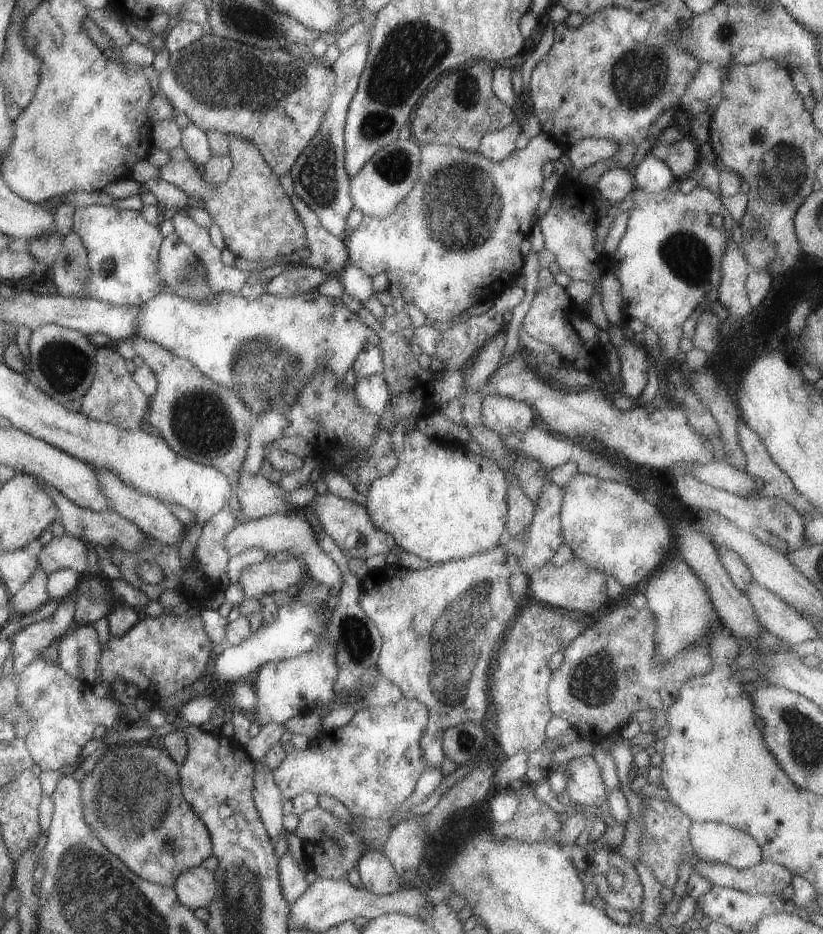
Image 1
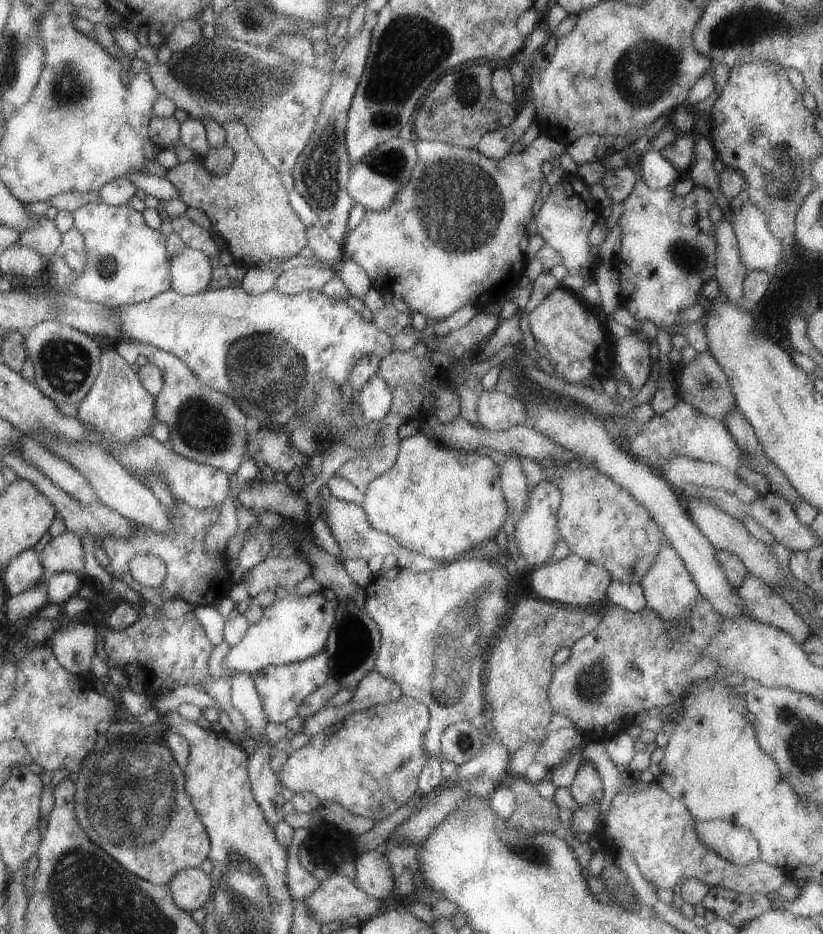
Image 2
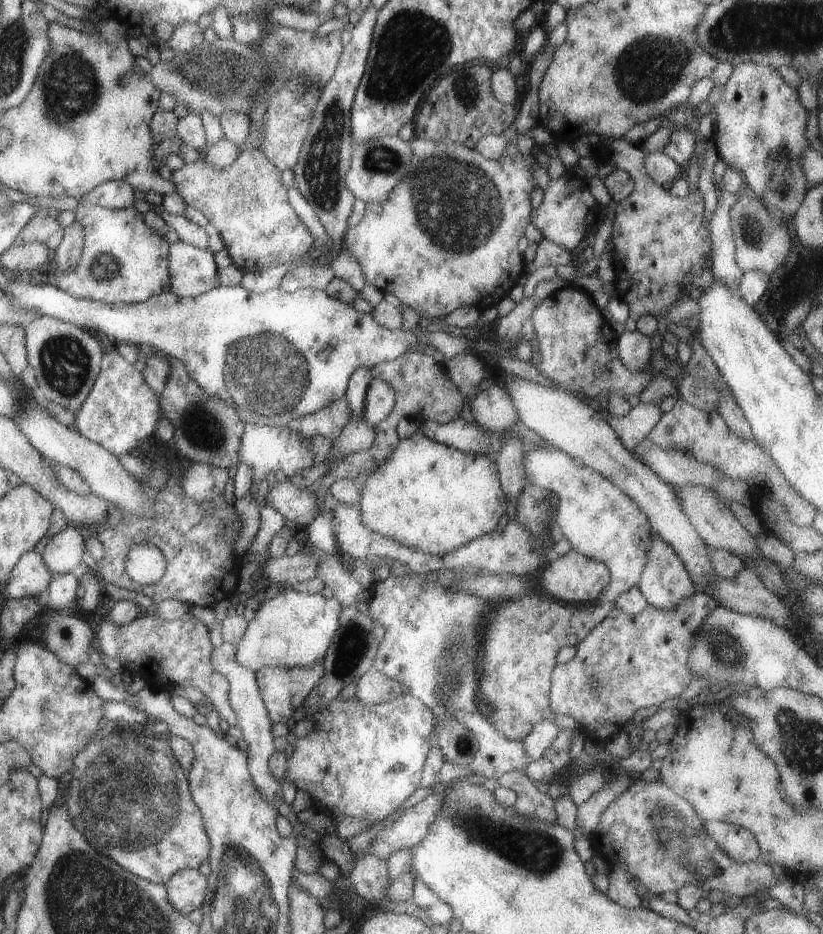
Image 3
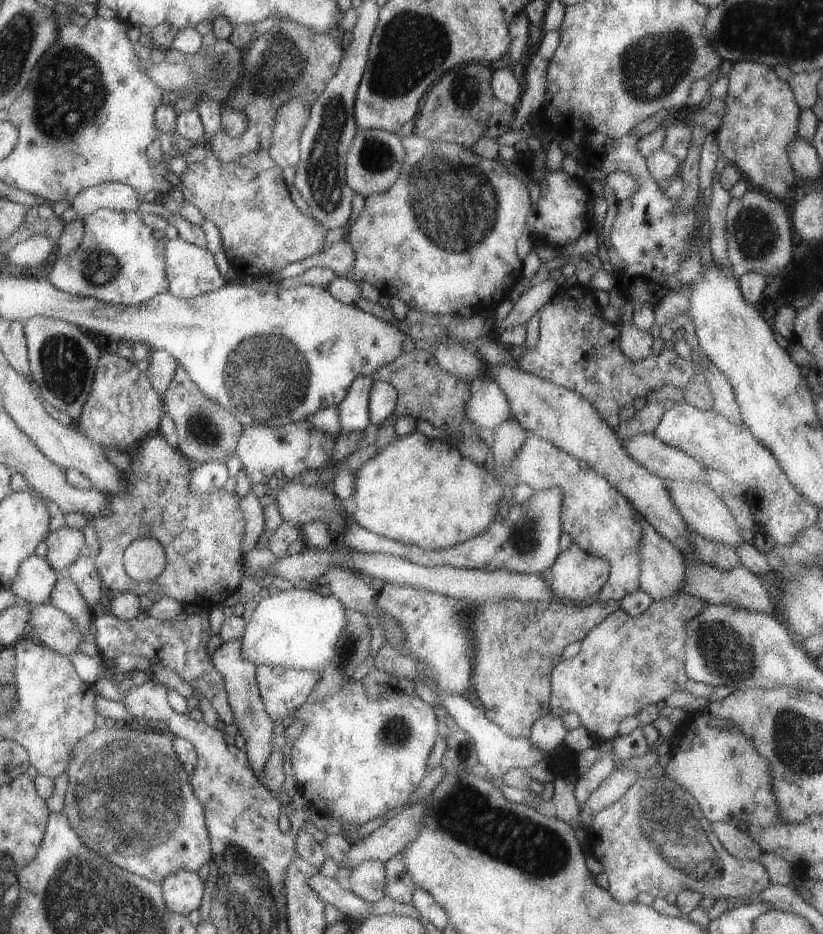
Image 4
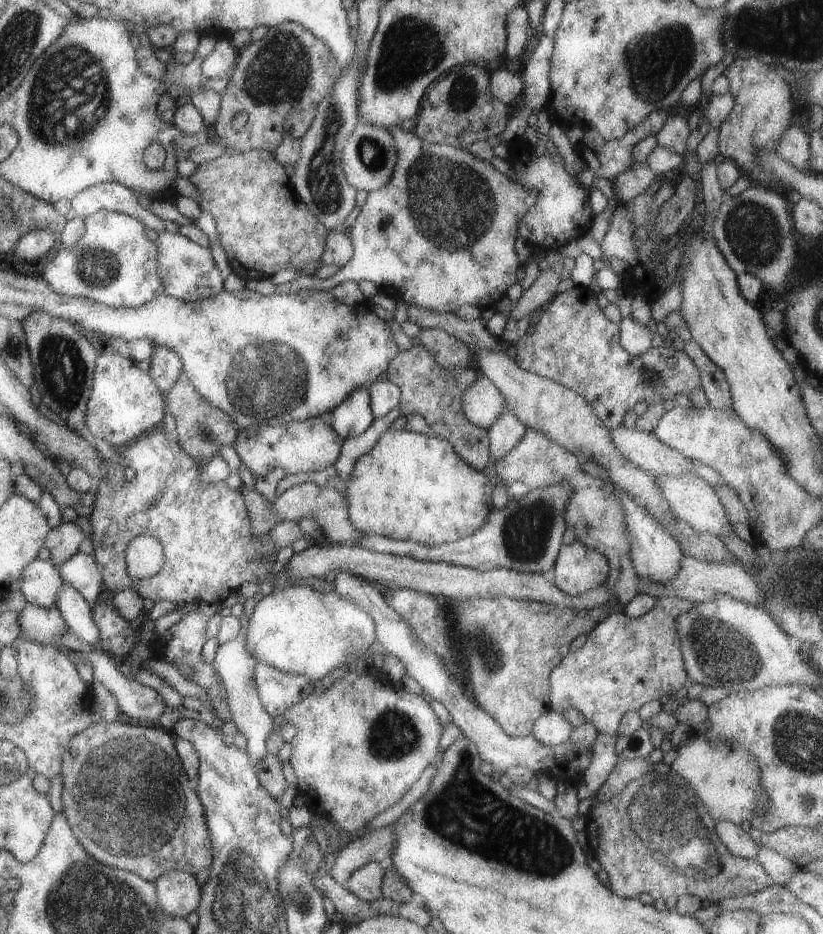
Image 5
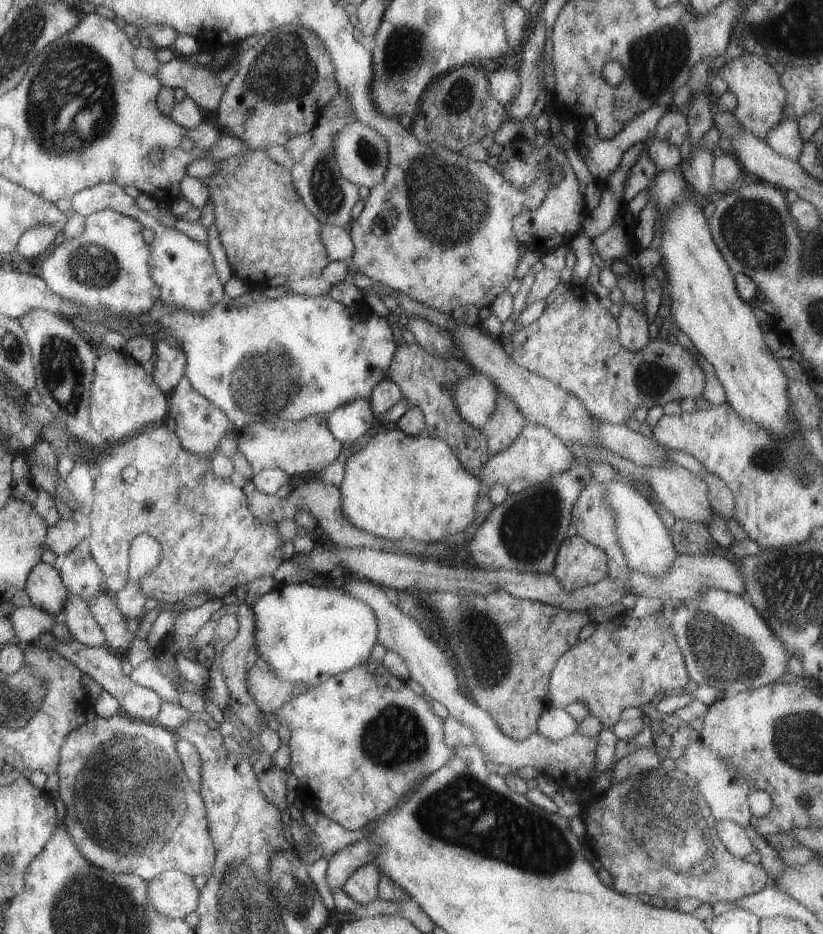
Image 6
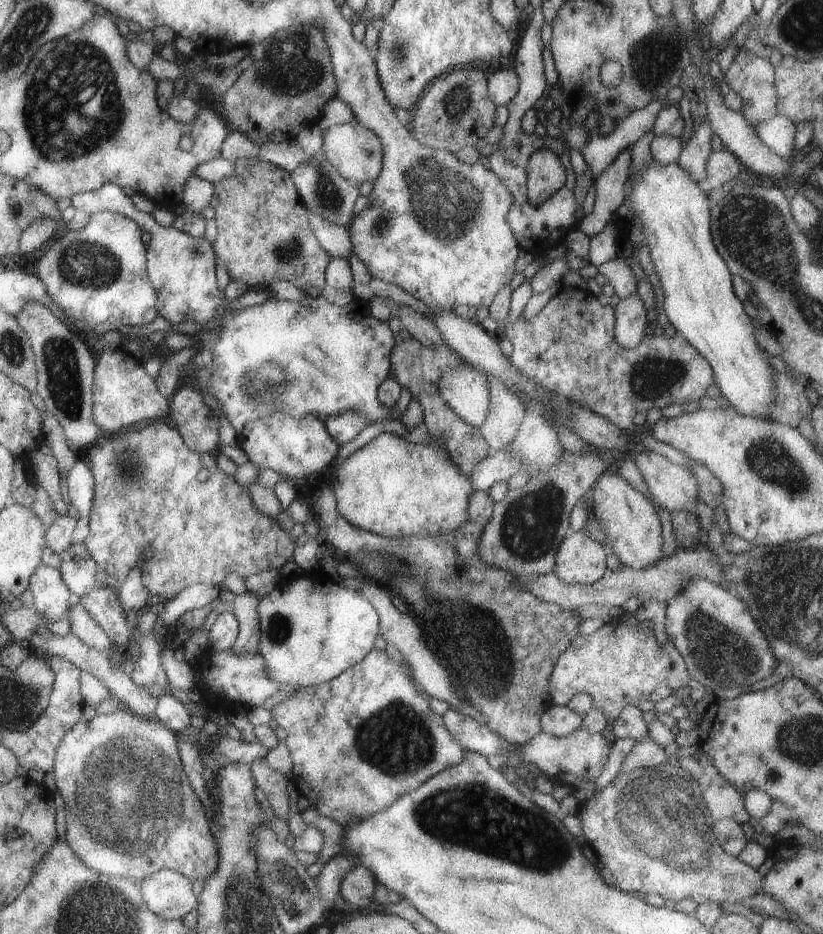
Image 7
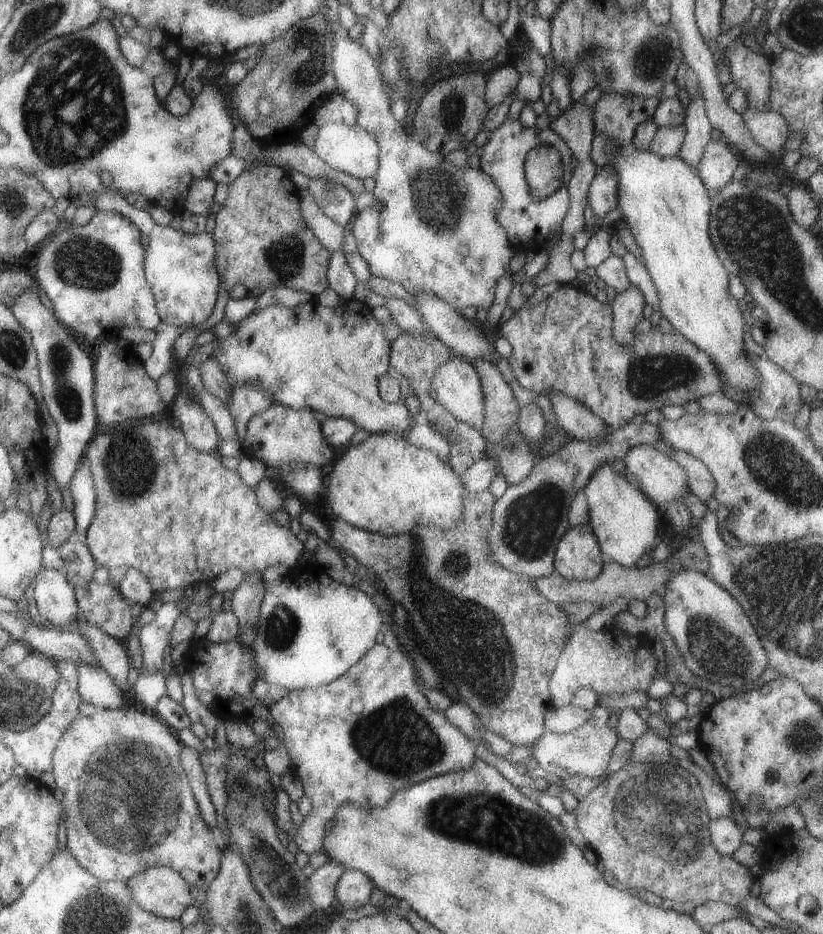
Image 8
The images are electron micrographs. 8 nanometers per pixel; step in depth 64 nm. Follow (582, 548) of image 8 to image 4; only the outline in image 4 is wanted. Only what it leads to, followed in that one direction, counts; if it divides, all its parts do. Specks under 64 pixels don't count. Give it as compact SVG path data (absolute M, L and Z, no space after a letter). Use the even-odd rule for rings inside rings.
M570 544L565 550L559 551L553 564L549 566L546 579L551 592L565 602L584 604L599 592L608 577L608 564L602 558L587 554L579 546Z

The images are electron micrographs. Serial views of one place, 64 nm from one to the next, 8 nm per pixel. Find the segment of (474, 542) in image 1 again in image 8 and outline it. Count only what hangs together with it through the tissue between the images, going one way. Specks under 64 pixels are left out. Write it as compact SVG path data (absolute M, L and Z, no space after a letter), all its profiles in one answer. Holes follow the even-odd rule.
M370 434L363 442L347 447L325 471L325 504L330 515L351 526L395 536L408 533L415 526L448 529L461 520L461 502L466 493L460 477L439 460L435 451L417 448L405 437Z

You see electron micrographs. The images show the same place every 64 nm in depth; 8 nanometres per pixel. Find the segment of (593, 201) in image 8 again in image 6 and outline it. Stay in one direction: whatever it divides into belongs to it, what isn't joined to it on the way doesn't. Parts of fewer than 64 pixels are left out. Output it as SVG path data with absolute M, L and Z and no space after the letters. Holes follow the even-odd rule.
M637 143L627 149L621 156L621 162L617 168L604 178L598 181L600 189L599 204L587 213L587 217L581 224L581 232L585 233L592 241L601 236L605 230L612 228L613 220L617 217L623 202L623 180L629 172L629 168L635 164L639 154L647 150L648 146Z

